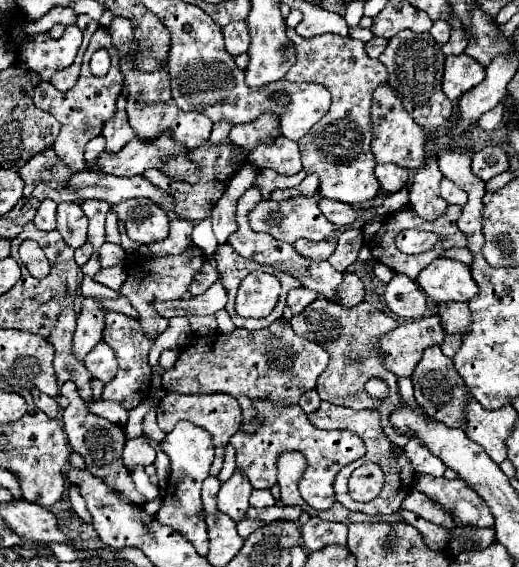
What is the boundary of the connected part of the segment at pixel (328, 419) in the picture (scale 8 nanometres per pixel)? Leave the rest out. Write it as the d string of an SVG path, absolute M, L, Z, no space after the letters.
M322 402L322 406L308 414L308 420L312 420L312 424L316 428L324 428L324 430L350 430L354 434L358 434L362 438L362 442L366 444L366 454L362 458L362 462L376 462L382 470L384 470L384 476L386 476L386 484L382 488L382 492L362 504L362 502L356 502L350 498L348 494L348 478L350 478L350 472L358 466L358 464L350 464L346 468L340 470L340 474L336 476L334 480L334 494L336 494L336 500L340 504L344 504L348 510L360 510L360 512L366 512L366 514L392 514L400 508L402 500L414 490L414 484L416 484L416 470L410 462L410 458L406 456L406 450L404 448L398 448L396 444L392 444L388 440L388 436L384 436L382 432L382 424L380 424L380 412L378 410L352 410L352 408L344 408L344 406L336 406L336 404L330 404L330 402Z

